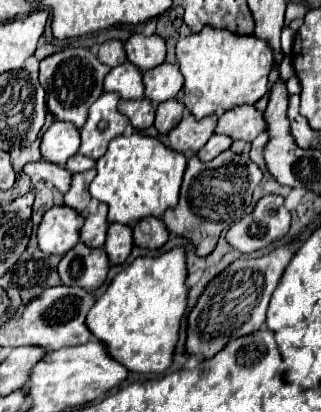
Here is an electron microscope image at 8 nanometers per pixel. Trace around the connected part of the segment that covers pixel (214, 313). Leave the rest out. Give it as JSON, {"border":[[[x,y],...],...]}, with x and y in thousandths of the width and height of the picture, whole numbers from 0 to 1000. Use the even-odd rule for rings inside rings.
{"border":[[[897,590],[897,595],[866,595],[854,609],[804,629],[748,624],[723,643],[710,643],[685,667],[673,667],[636,697],[611,740],[586,760],[573,852],[586,862],[611,862],[617,871],[654,871],[679,852],[692,852],[717,833],[717,823],[741,823],[804,803],[829,774],[829,750],[847,706],[860,701],[922,604],[928,604],[922,590]]]}

